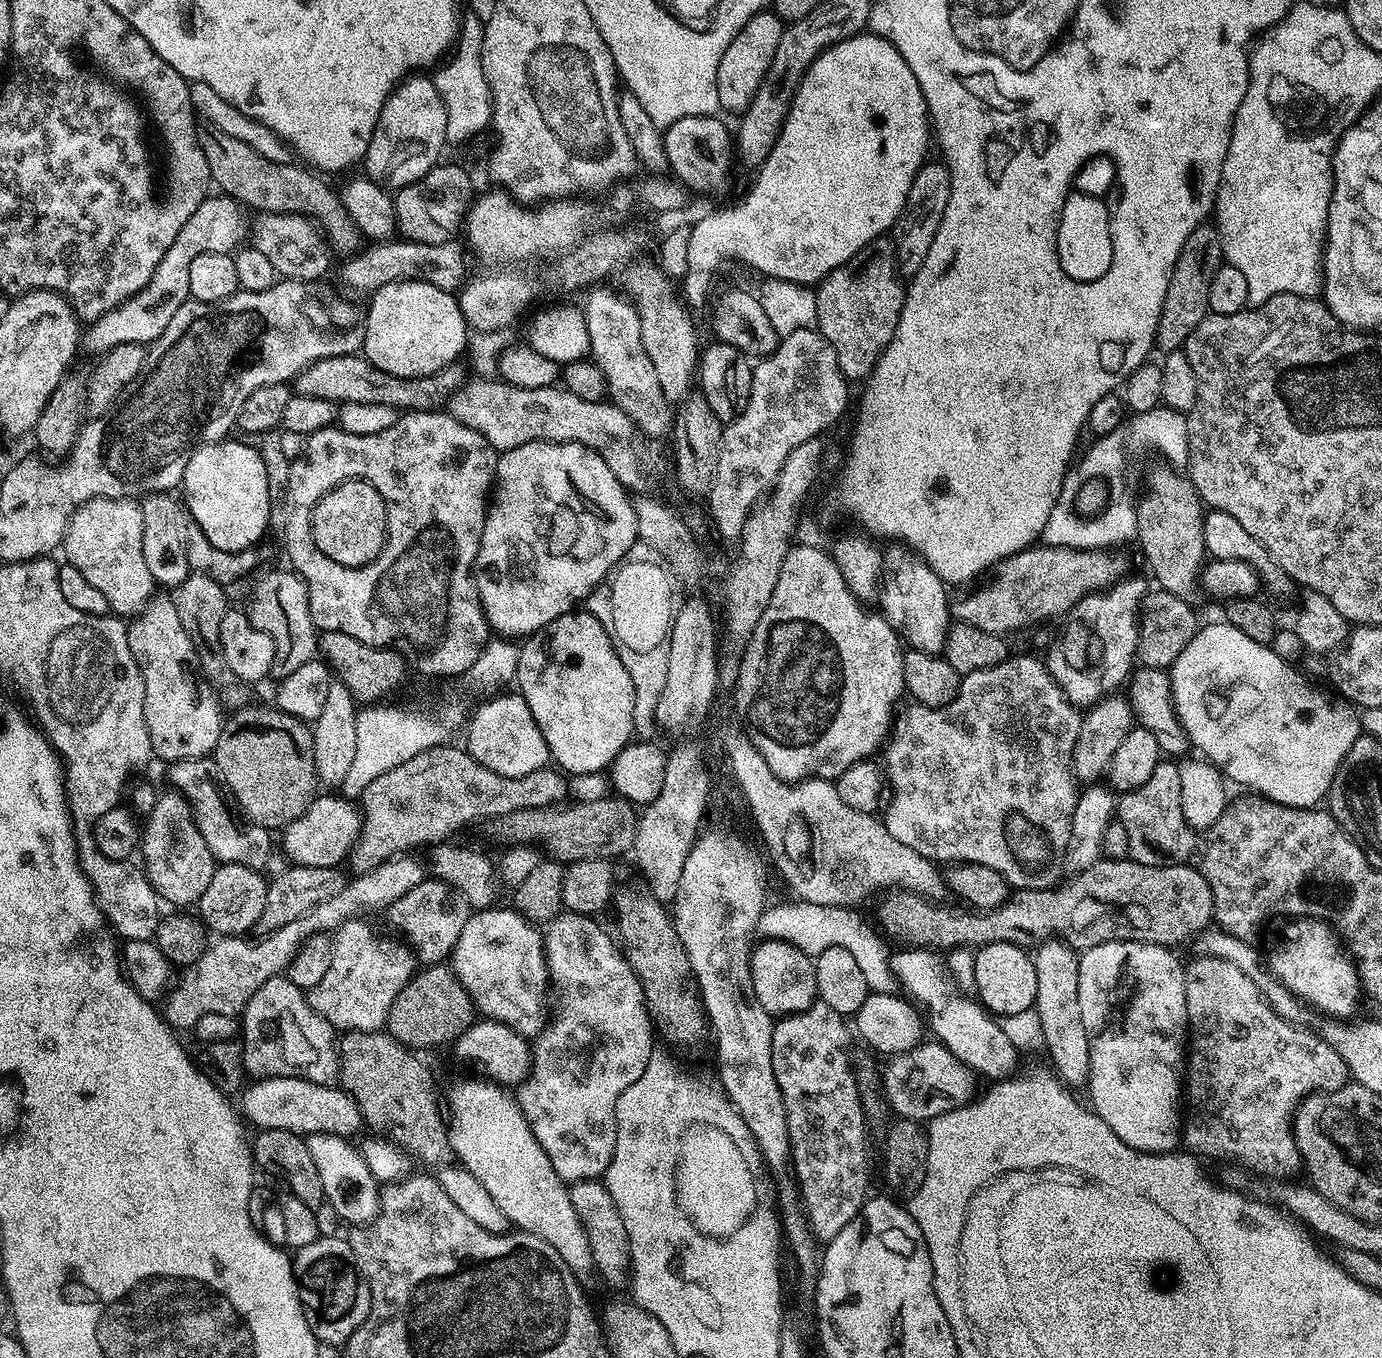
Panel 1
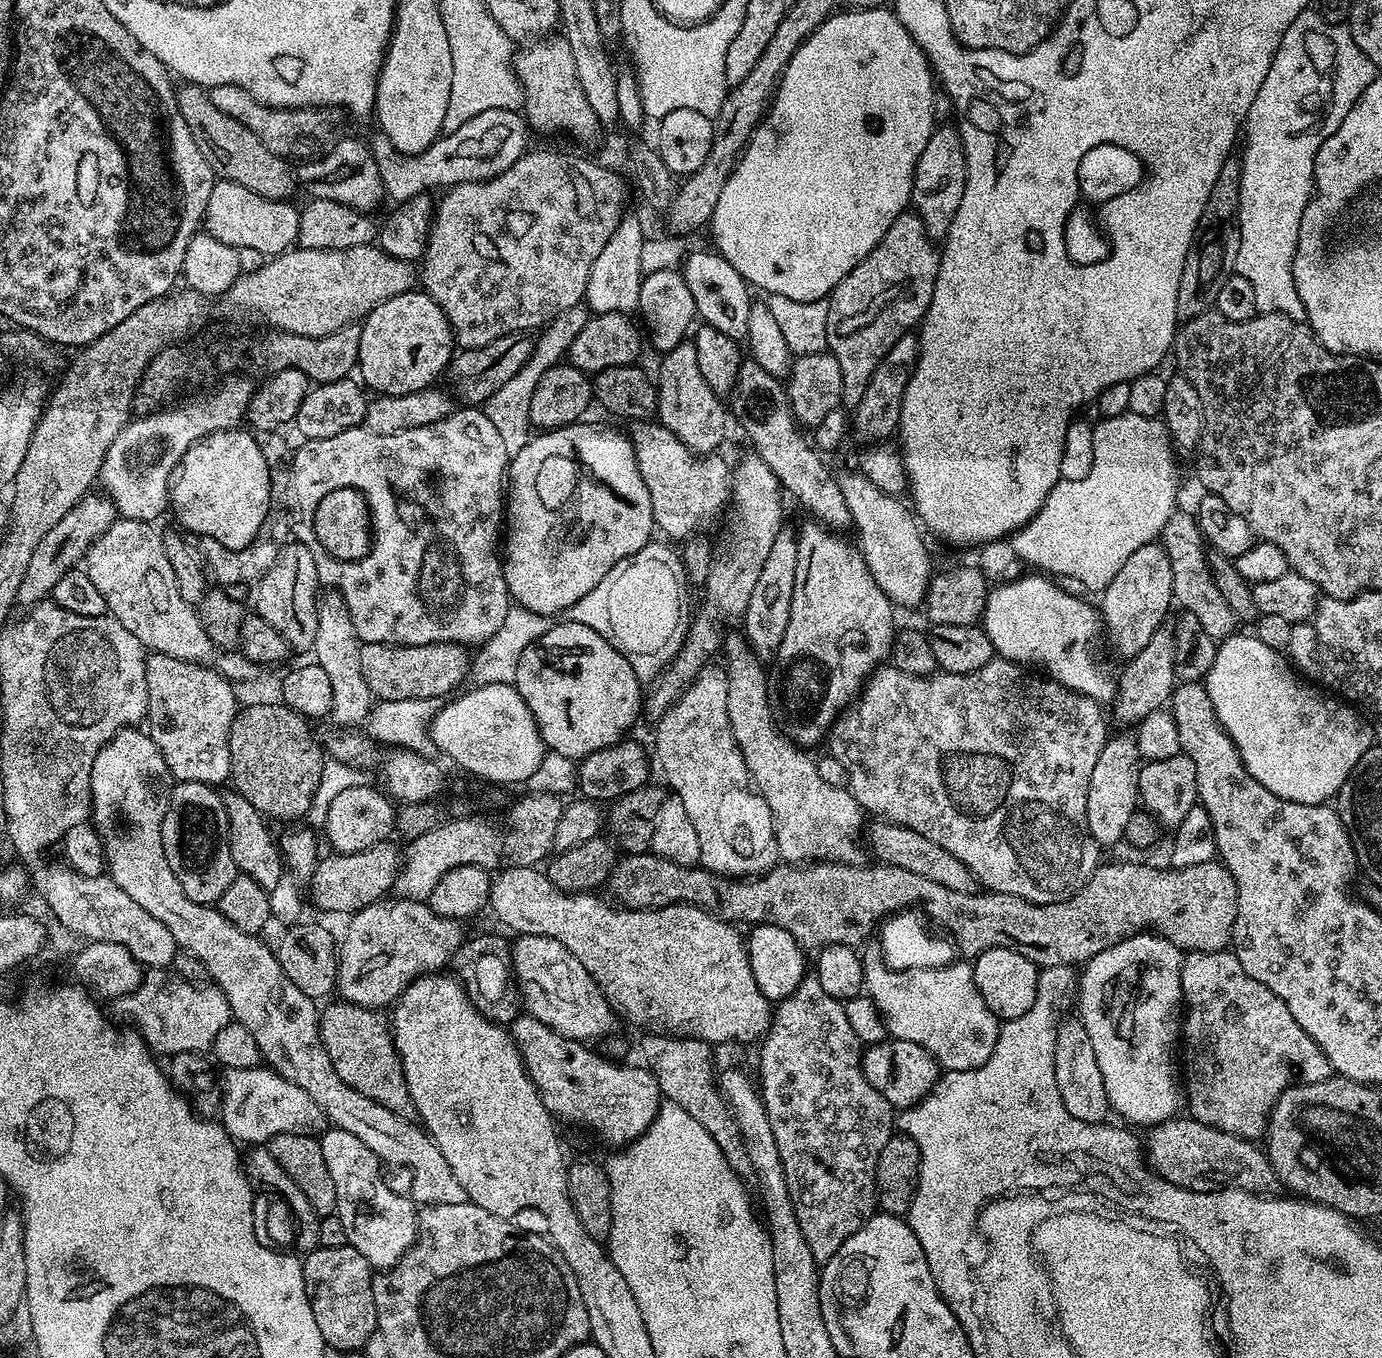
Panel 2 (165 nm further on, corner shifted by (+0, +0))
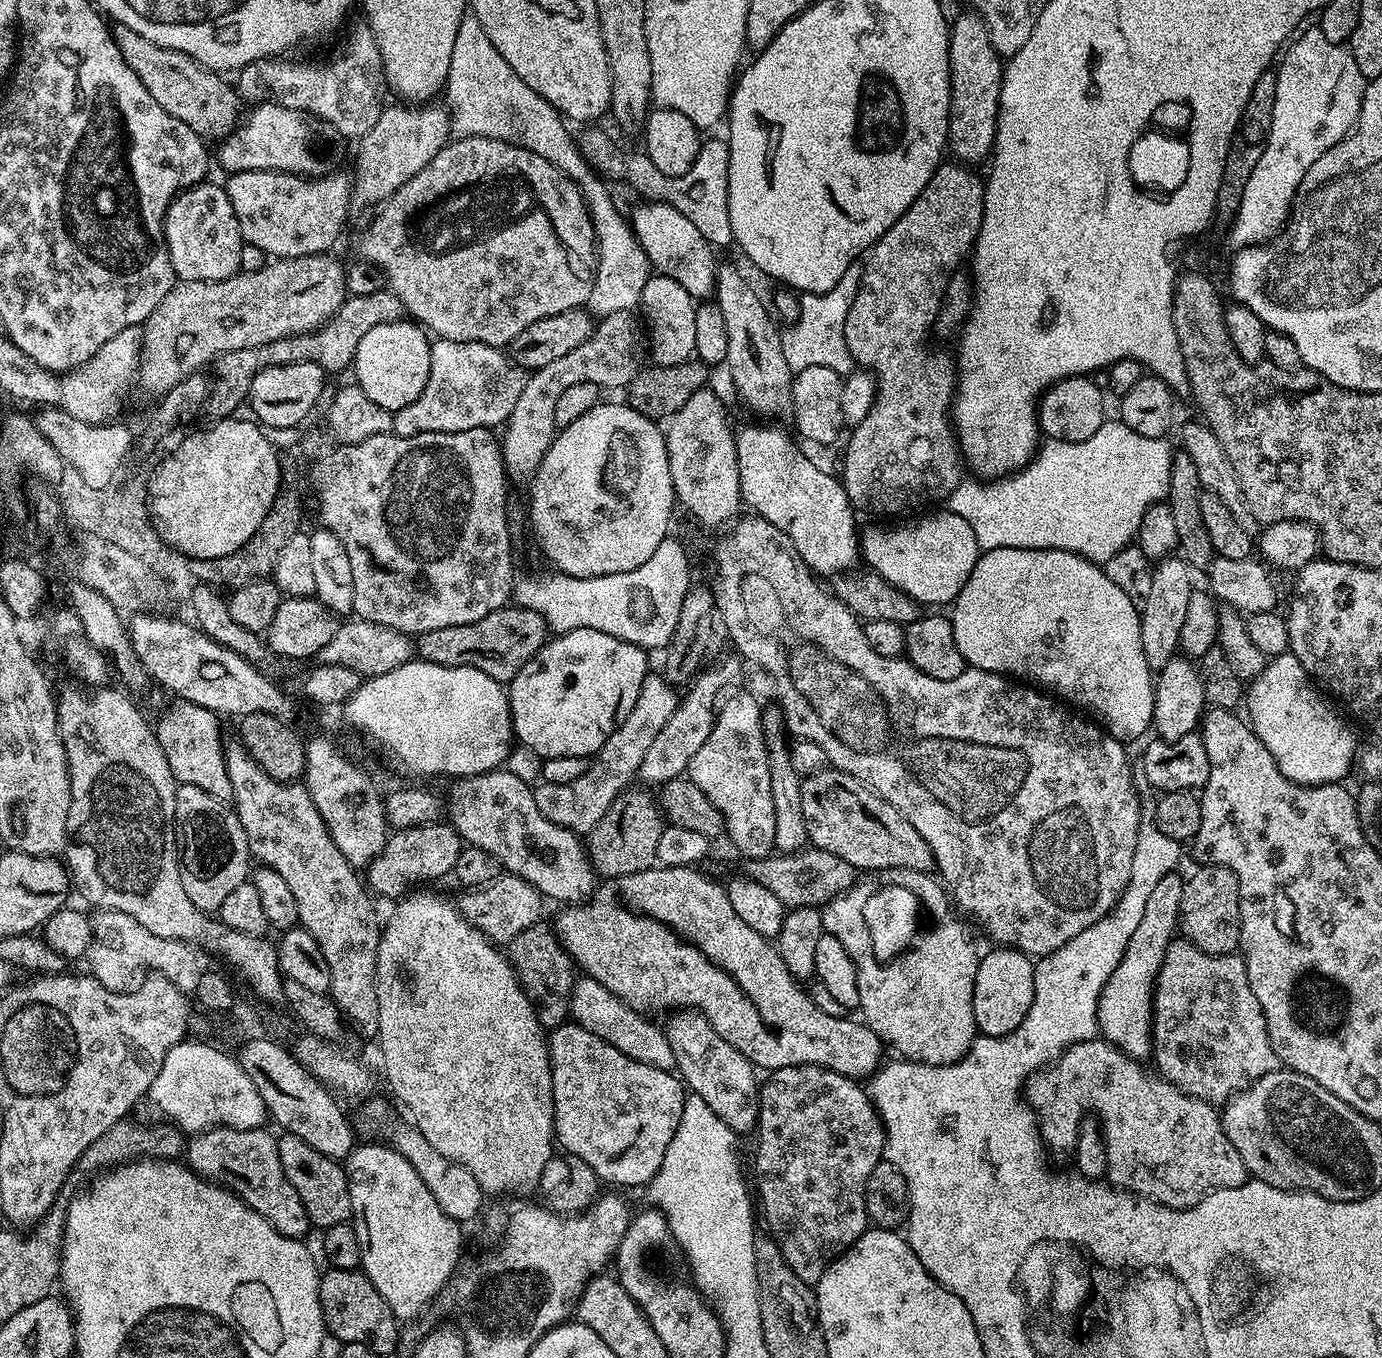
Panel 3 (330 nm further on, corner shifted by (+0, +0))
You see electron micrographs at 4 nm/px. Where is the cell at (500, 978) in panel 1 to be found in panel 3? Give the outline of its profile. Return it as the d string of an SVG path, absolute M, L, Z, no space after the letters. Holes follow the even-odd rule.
M581 975L577 979L570 997L570 1016L575 1023L586 1030L598 1034L614 1050L622 1050L630 1058L638 1062L646 1062L658 1070L672 1072L675 1069L674 1050L670 1050L670 1042L664 1036L663 1027L659 1023L651 1024L649 1017L643 1012L635 1012L626 1002L622 1002L613 992L606 990L602 982L593 976Z

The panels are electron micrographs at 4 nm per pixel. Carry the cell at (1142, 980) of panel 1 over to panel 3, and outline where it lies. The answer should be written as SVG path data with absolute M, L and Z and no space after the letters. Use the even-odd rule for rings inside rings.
M1179 871L1168 872L1154 886L1150 898L1146 898L1146 911L1142 914L1142 922L1138 922L1138 930L1130 938L1130 942L1124 951L1122 962L1108 976L1106 986L1102 986L1102 992L1098 998L1098 1010L1096 1017L1100 1023L1099 1035L1109 1040L1114 1047L1121 1048L1133 1060L1147 1061L1152 1055L1152 994L1156 986L1156 976L1164 965L1164 955L1169 944L1172 943L1178 932L1180 919L1180 903L1184 893L1185 877Z

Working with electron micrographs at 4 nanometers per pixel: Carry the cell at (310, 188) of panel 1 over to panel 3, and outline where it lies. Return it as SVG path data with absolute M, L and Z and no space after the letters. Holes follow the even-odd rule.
M113 23L111 25L112 40L118 46L122 58L142 78L146 90L150 90L150 98L166 110L166 114L174 114L178 122L186 122L194 134L198 134L205 142L219 142L229 136L241 123L240 93L231 83L223 80L219 71L205 68L193 56L182 54L178 50L170 50L166 46L158 46L150 42L150 38L142 38L130 26Z

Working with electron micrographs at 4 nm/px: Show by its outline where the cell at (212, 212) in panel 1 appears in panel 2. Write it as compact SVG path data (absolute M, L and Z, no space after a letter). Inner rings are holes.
M217 179L204 211L202 228L207 235L226 242L231 248L254 247L265 258L271 258L289 251L297 243L299 221L300 208L292 202L262 198L262 194L254 194L254 190L238 186L238 182Z

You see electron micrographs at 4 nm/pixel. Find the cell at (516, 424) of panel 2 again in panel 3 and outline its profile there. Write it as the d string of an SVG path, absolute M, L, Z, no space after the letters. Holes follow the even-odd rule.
M465 14L454 38L454 54L450 54L450 70L446 85L446 107L450 113L452 132L457 137L485 136L529 148L546 162L562 170L580 188L584 204L596 235L596 277L594 290L590 290L587 311L595 317L615 312L632 312L642 298L643 287L650 277L650 265L629 221L616 209L601 175L588 164L581 147L572 141L564 129L565 117L556 111L546 98L542 98L498 54L494 42L486 38L482 22L474 15Z

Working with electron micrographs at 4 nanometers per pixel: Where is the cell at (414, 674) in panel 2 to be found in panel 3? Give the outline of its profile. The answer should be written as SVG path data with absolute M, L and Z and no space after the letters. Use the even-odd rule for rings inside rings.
M505 606L466 626L442 626L442 630L419 633L418 656L438 666L477 668L490 678L510 682L549 639L548 623L534 610Z

